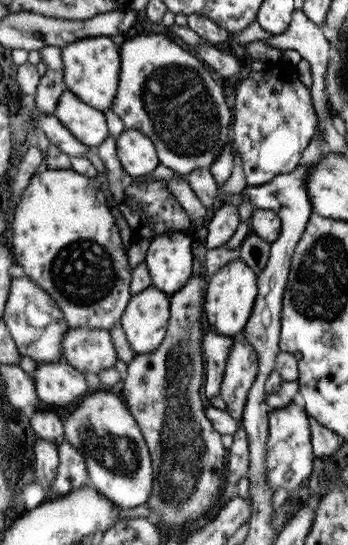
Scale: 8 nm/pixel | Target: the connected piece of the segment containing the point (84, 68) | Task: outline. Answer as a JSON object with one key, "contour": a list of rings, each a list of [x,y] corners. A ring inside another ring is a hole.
{"contour":[[[104,36],[78,38],[68,46],[60,48],[65,87],[81,102],[102,114],[112,108],[120,66],[118,50],[118,46],[109,37]]]}

